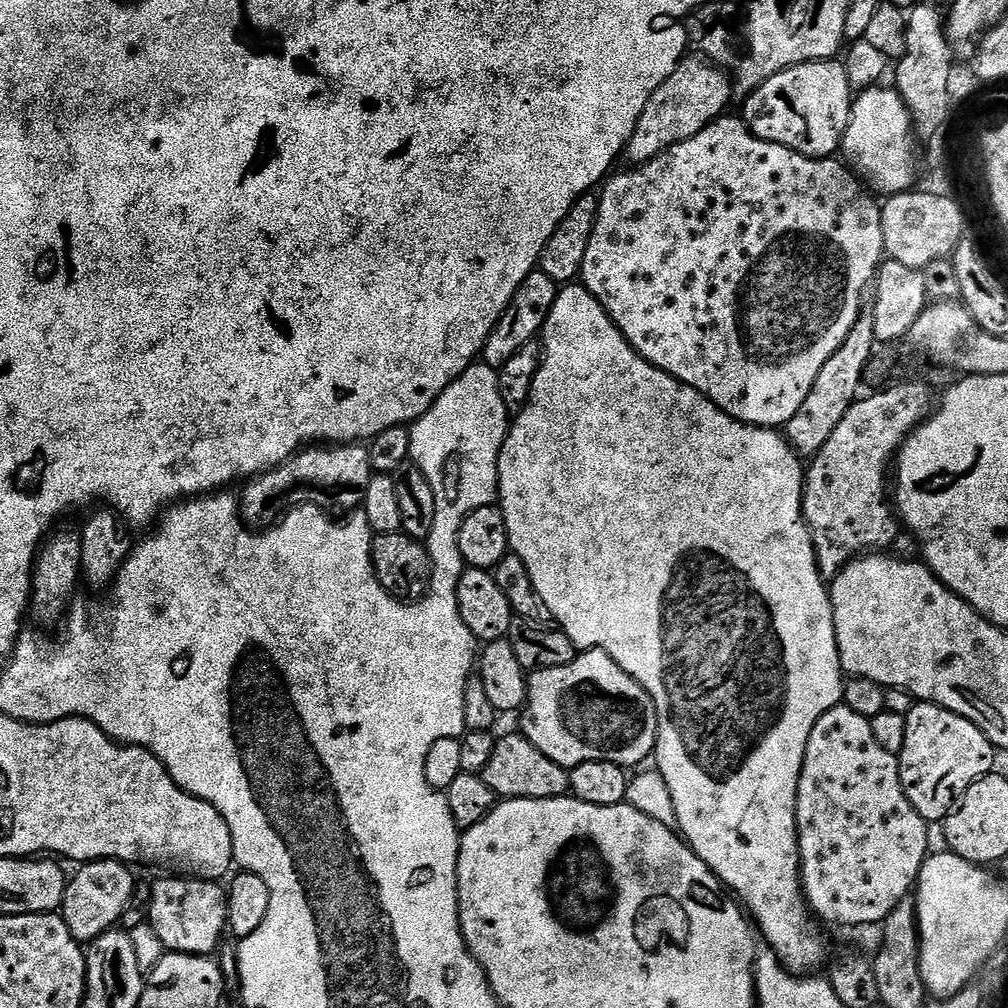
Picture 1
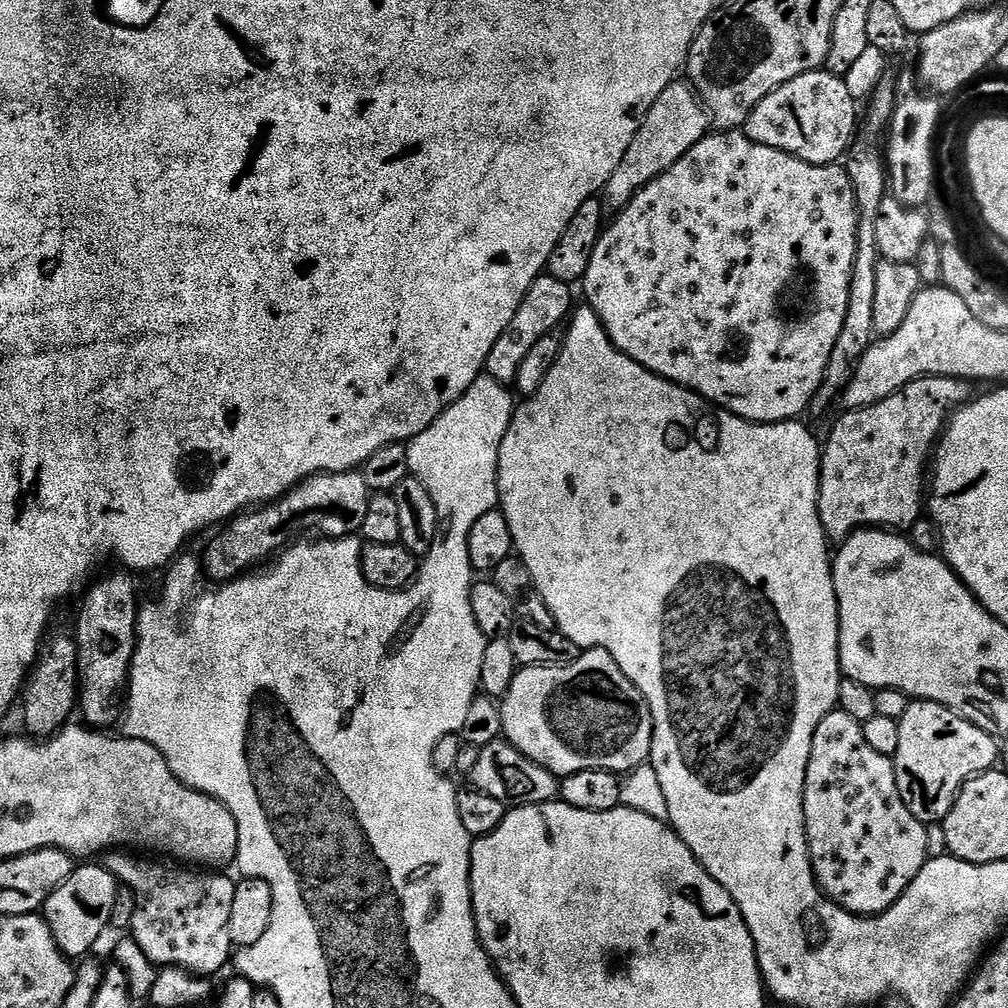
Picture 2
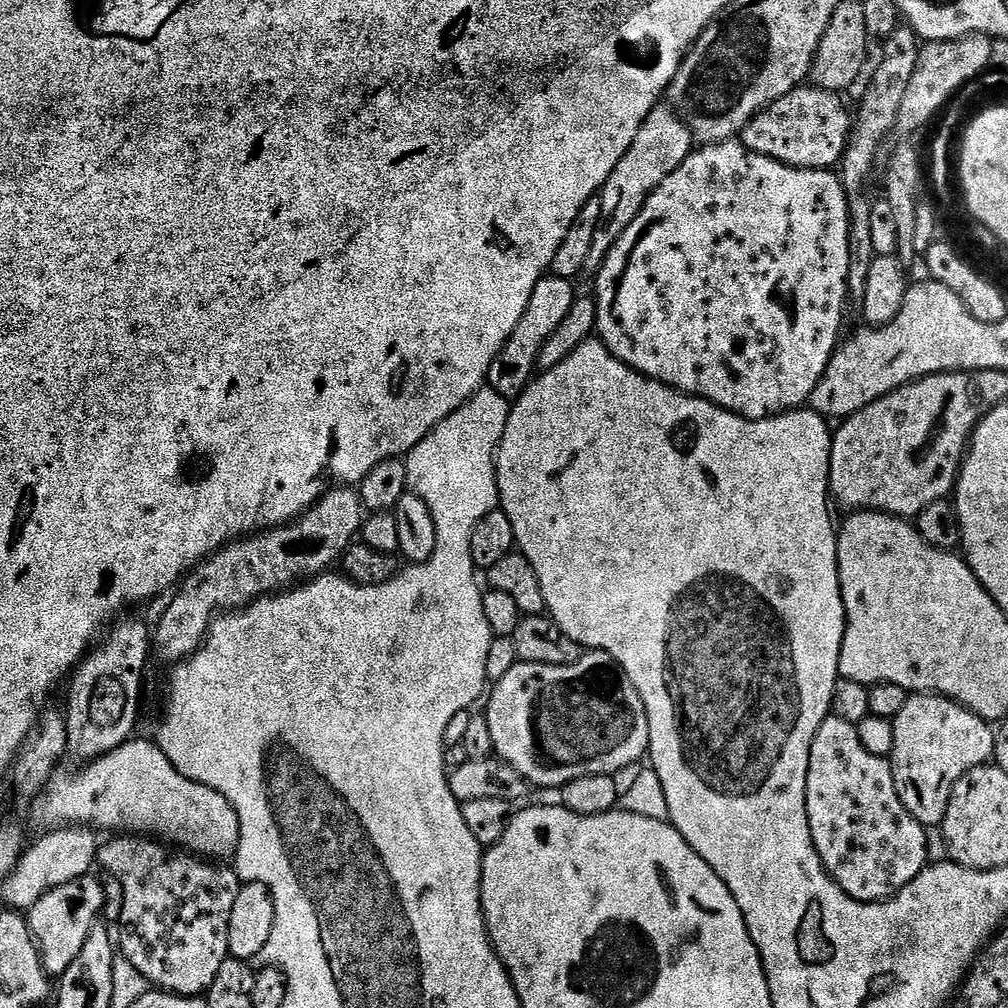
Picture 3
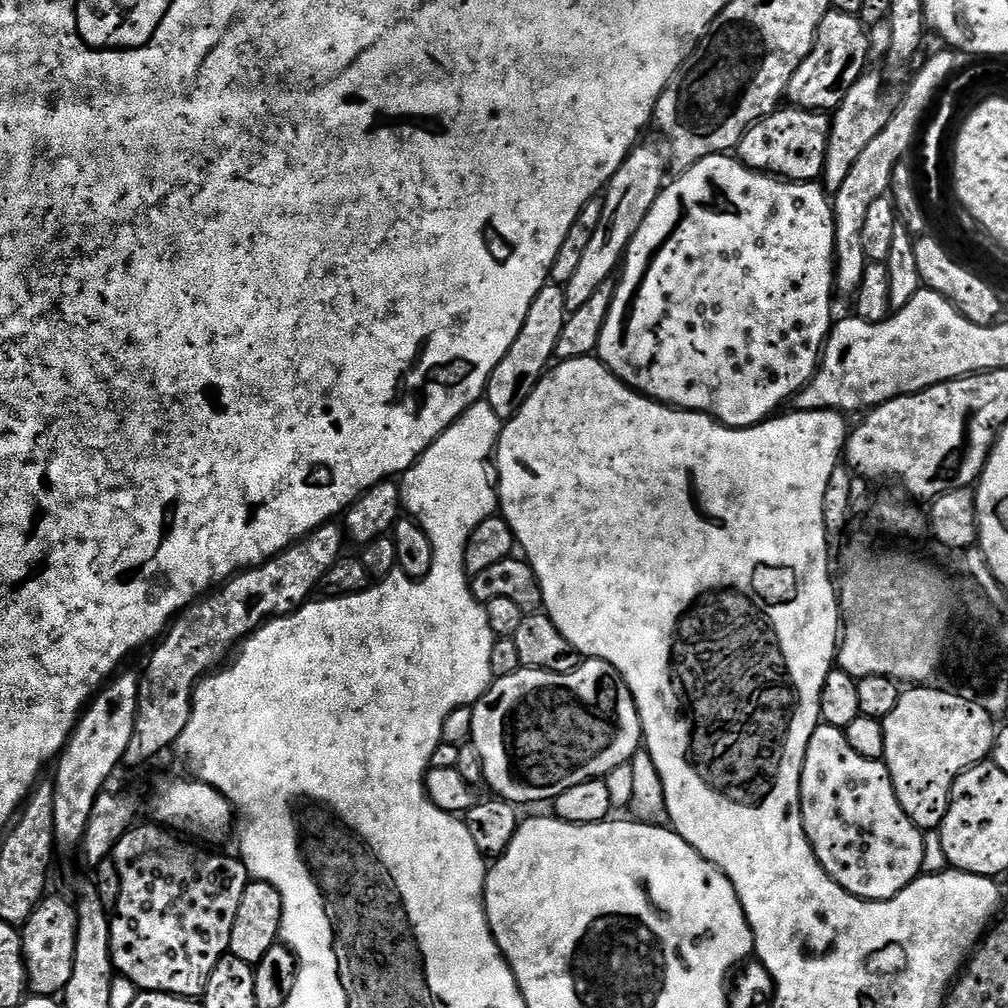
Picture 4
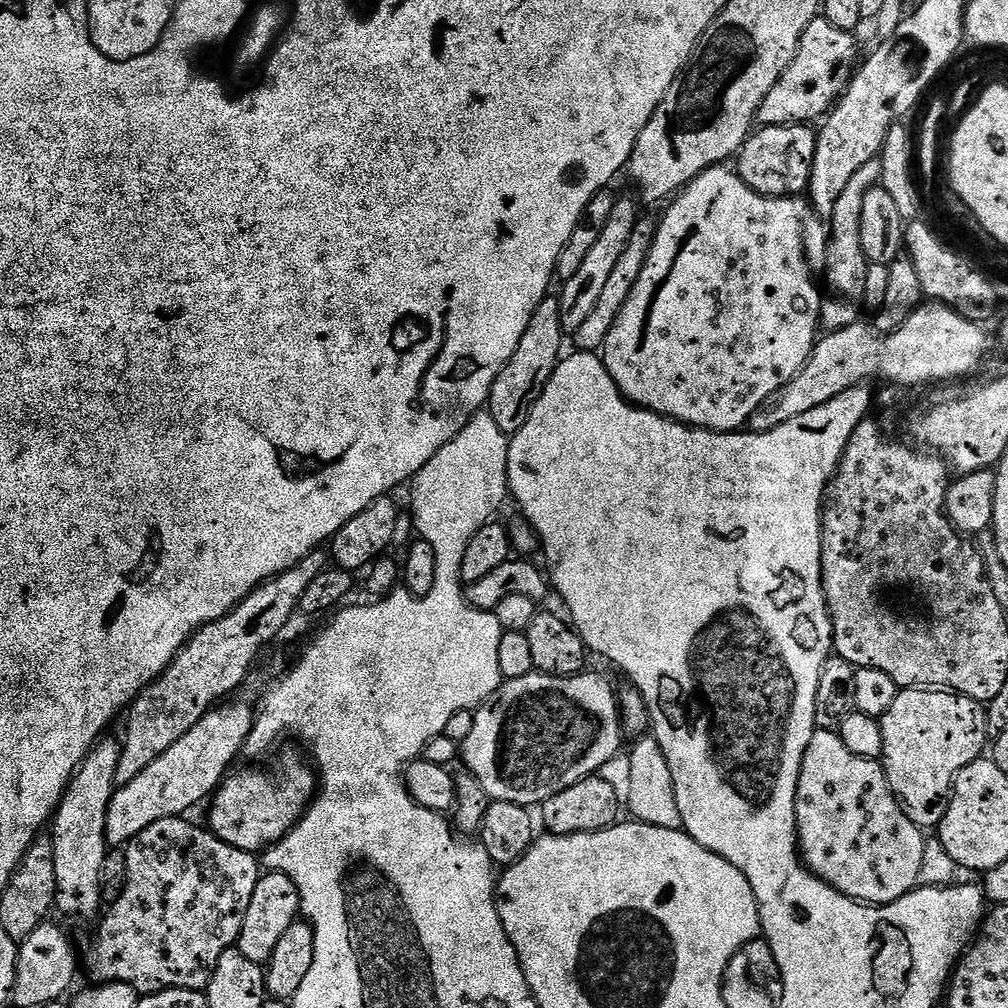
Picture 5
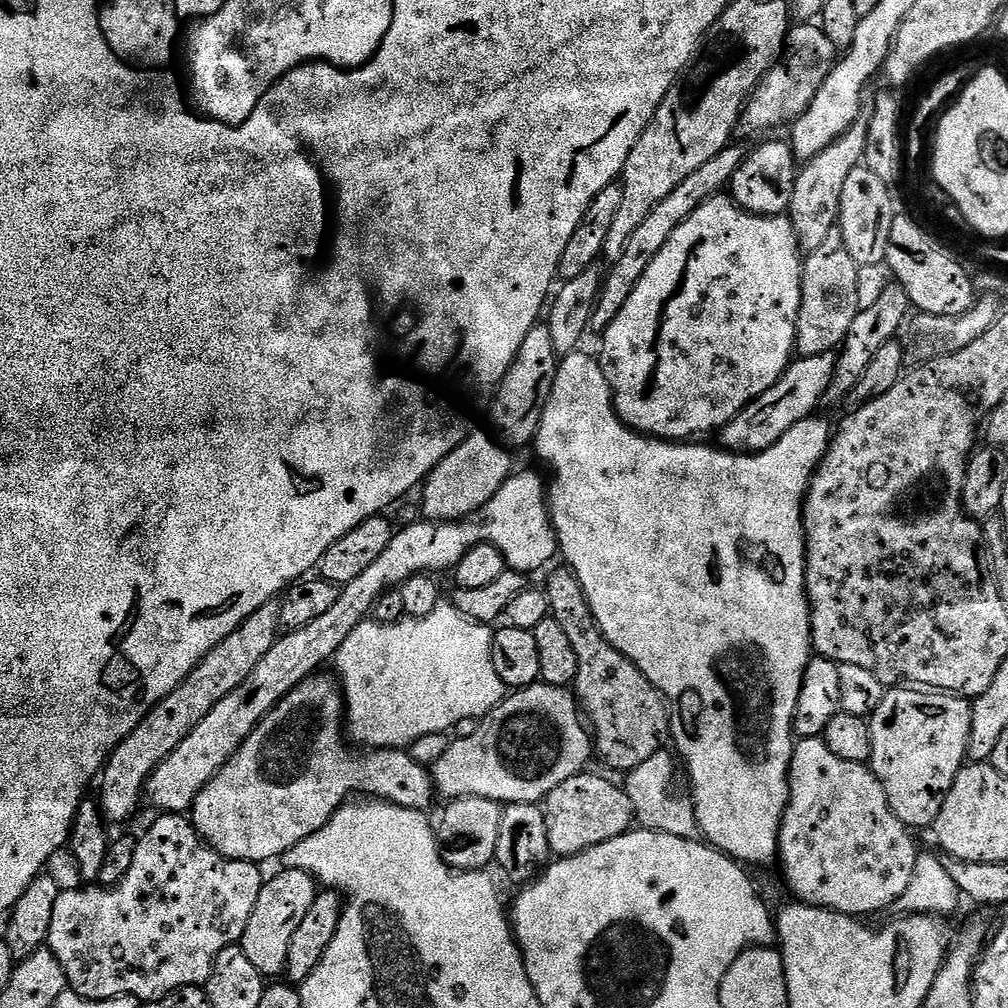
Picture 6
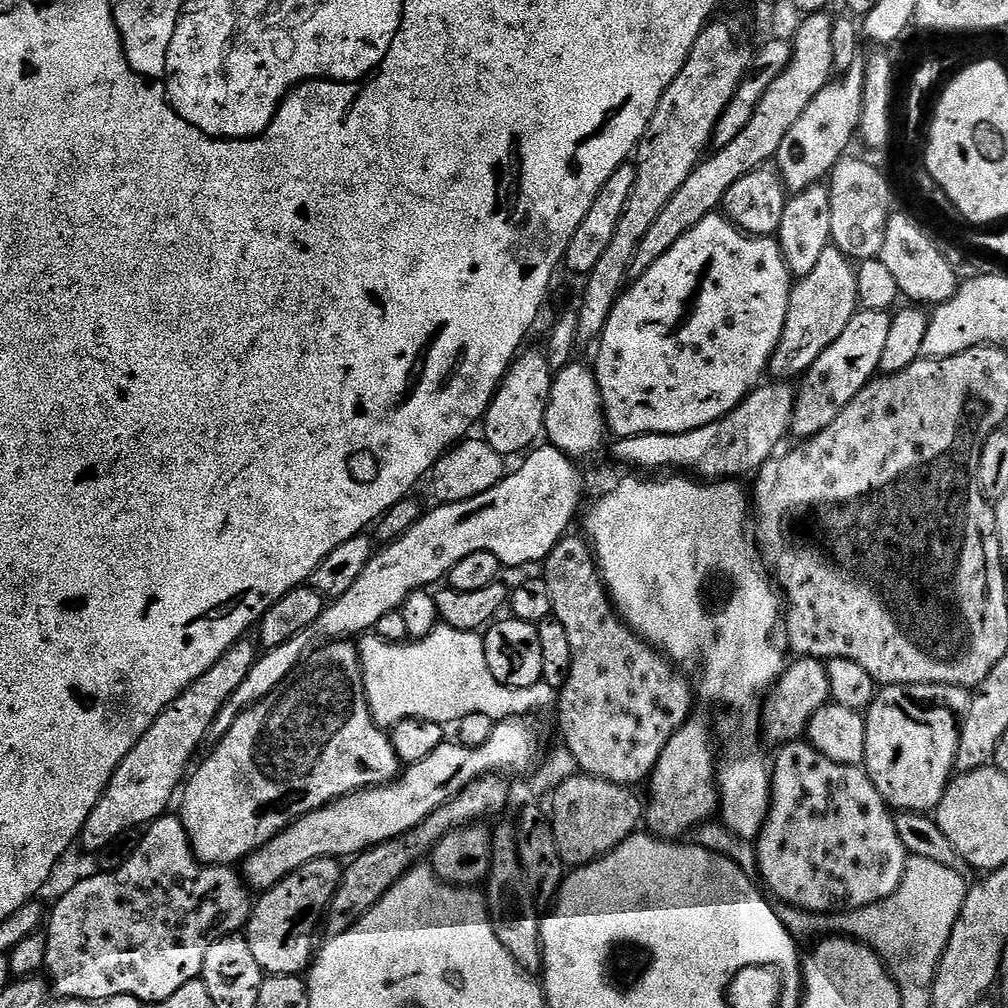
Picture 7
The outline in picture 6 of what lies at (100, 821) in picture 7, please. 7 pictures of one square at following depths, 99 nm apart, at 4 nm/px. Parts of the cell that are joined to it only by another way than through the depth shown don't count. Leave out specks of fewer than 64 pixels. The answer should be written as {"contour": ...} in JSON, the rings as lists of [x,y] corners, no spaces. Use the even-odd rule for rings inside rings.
{"contour":[[[274,599],[266,602],[266,606],[258,606],[258,610],[254,610],[238,630],[228,638],[222,638],[222,642],[218,642],[218,646],[214,646],[198,666],[194,666],[192,673],[169,696],[149,710],[140,725],[108,757],[108,763],[102,769],[98,780],[98,803],[105,821],[128,820],[135,814],[152,771],[188,737],[190,730],[194,730],[206,714],[210,714],[210,710],[214,710],[214,706],[218,706],[218,702],[222,702],[222,698],[226,698],[226,694],[230,694],[230,690],[242,686],[242,682],[250,678],[250,670],[254,670],[262,654],[274,646],[279,628],[280,600]]]}

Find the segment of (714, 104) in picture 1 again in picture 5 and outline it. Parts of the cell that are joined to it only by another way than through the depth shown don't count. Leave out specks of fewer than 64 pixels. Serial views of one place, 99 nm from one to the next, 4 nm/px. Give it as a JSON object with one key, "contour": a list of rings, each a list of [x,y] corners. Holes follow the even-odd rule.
{"contour":[[[622,195],[616,199],[614,210],[610,210],[610,218],[606,222],[606,226],[602,226],[602,230],[598,234],[598,242],[594,242],[586,259],[582,261],[582,267],[576,271],[574,278],[563,281],[561,288],[564,289],[558,293],[558,299],[565,333],[575,334],[578,326],[582,326],[582,322],[586,322],[586,317],[589,316],[590,310],[594,310],[594,305],[602,294],[602,286],[606,286],[607,280],[610,279],[610,274],[614,270],[614,262],[618,262],[618,258],[626,246],[626,241],[630,238],[630,230],[634,230],[638,219],[637,201],[633,200]]]}

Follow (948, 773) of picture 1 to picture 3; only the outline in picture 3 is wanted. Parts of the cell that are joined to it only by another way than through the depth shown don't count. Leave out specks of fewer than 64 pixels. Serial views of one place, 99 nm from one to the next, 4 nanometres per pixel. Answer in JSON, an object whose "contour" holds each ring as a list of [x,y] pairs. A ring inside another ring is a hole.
{"contour":[[[916,694],[892,721],[894,750],[890,757],[902,806],[922,825],[943,825],[954,786],[972,768],[989,763],[996,754],[993,725],[964,705],[935,694]]]}

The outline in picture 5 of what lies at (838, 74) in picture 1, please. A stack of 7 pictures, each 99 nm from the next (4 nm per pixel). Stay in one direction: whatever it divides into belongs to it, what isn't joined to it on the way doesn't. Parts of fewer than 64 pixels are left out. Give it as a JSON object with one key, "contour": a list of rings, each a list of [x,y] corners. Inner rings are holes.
{"contour":[[[806,124],[757,127],[736,153],[734,171],[746,186],[750,186],[750,190],[763,196],[800,196],[807,193],[816,153],[816,134],[817,129]]]}

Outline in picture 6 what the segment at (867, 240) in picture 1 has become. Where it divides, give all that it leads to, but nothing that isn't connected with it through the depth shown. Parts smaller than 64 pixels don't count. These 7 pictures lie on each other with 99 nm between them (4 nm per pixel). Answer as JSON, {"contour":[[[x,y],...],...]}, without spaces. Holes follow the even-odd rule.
{"contour":[[[721,194],[711,196],[702,202],[696,210],[676,230],[658,250],[654,262],[646,266],[642,278],[634,286],[634,294],[626,301],[626,306],[618,310],[618,318],[610,322],[610,326],[603,332],[604,345],[598,351],[598,359],[602,370],[606,374],[606,382],[612,391],[612,407],[620,416],[621,422],[642,432],[646,436],[654,436],[662,440],[684,442],[689,438],[700,438],[703,432],[719,433],[737,414],[750,403],[758,399],[778,378],[782,376],[794,359],[796,346],[796,327],[798,314],[802,302],[802,274],[804,265],[800,243],[792,221],[787,215],[782,216],[755,216],[753,212],[745,212],[737,206],[731,195]]]}

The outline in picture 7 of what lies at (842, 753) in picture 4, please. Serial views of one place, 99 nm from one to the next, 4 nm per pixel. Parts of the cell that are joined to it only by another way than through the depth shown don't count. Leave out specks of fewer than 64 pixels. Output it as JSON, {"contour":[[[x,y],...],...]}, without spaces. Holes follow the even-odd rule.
{"contour":[[[803,739],[793,740],[791,744],[783,745],[776,756],[776,764],[771,769],[772,773],[772,801],[768,807],[768,817],[762,827],[760,835],[756,837],[756,857],[758,858],[759,879],[764,879],[763,887],[773,892],[777,901],[792,904],[795,908],[805,908],[807,912],[819,912],[821,914],[839,914],[843,911],[853,912],[856,908],[865,908],[874,902],[882,902],[898,890],[898,882],[902,882],[902,874],[906,870],[906,862],[910,853],[906,846],[902,846],[902,838],[898,838],[896,829],[896,816],[893,809],[878,794],[874,782],[864,771],[863,767],[855,764],[843,764],[826,758],[814,745],[805,742]]]}

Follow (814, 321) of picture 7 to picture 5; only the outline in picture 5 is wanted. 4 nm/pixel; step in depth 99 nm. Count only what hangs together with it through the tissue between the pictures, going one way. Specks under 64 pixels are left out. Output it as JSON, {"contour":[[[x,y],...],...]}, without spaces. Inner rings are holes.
{"contour":[[[879,159],[870,160],[852,178],[846,182],[846,190],[838,197],[827,225],[828,242],[822,257],[824,280],[822,276],[822,299],[818,324],[828,332],[837,332],[857,323],[864,308],[864,279],[869,260],[864,257],[860,241],[860,199],[869,188],[875,188],[880,182]]]}

